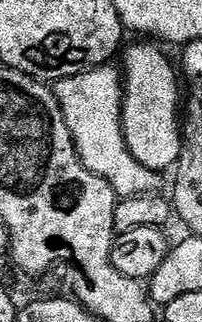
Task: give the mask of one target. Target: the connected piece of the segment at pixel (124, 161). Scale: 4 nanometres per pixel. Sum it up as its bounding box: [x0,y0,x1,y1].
[55,68,161,198]

